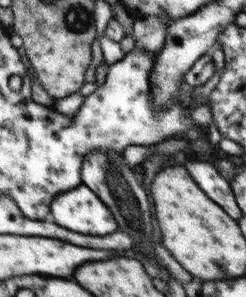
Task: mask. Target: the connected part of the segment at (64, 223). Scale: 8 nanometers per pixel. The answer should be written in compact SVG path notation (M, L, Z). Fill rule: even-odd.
M83 183L69 193L57 195L51 213L61 227L81 235L107 235L117 229L111 211Z

